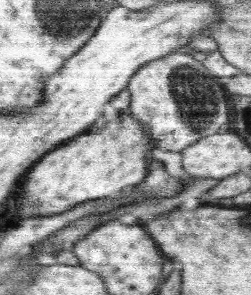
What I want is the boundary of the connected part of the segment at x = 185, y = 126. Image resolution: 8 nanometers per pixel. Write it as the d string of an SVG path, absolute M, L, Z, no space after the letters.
M187 50L143 64L130 78L127 89L131 94L128 112L147 128L153 148L180 153L190 144L216 134L228 122L224 86Z

